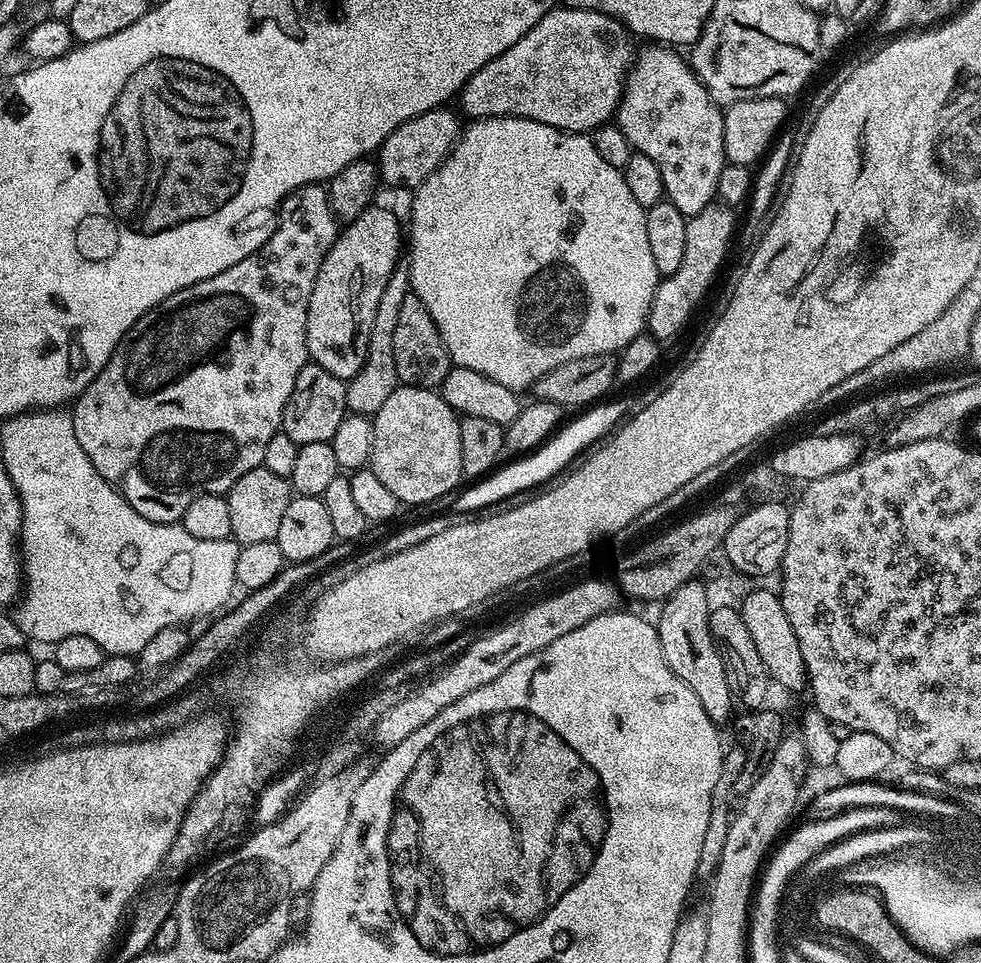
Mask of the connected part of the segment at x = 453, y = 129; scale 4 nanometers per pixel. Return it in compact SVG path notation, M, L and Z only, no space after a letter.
M441 106L410 118L384 139L378 149L378 167L380 179L385 185L414 190L419 184L426 182L426 178L430 178L434 170L442 166L442 162L455 148L462 135L461 117L456 117L450 109L451 107Z

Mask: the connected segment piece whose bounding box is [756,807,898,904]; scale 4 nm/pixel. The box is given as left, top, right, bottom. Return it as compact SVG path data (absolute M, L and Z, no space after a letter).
M860 807L851 808L843 814L838 814L829 819L808 820L806 824L796 829L788 838L787 836L777 845L773 854L769 857L765 868L763 869L761 878L759 879L756 890L761 894L770 894L776 896L776 903L780 904L780 892L776 892L776 884L780 884L780 888L784 887L784 880L788 874L800 866L804 858L811 858L816 853L816 846L828 848L832 843L842 838L859 835L861 832L887 832L898 826L898 812L888 807Z

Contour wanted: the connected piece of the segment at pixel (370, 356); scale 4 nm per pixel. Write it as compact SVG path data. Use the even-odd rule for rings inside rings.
M397 266L394 274L390 274L390 282L386 282L386 290L382 290L382 302L378 302L378 310L374 314L374 326L370 330L370 342L366 350L366 362L362 362L362 370L347 381L346 402L348 412L357 416L375 416L376 411L394 394L400 384L398 366L394 366L394 326L398 326L398 309L402 306L402 298L410 294L412 277L409 269Z

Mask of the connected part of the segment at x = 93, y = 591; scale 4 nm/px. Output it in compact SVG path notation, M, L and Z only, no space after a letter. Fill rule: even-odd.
M33 410L27 414L21 415L19 418L13 418L3 425L4 428L4 456L2 462L6 466L6 470L10 474L12 484L16 488L16 492L20 495L20 504L24 507L24 527L20 529L20 544L22 545L22 564L26 569L26 580L28 576L28 593L24 596L24 601L17 606L14 611L14 619L16 625L22 630L22 634L29 640L37 640L40 644L48 644L54 646L62 638L70 638L74 634L82 634L86 638L91 638L92 641L98 642L98 646L102 646L105 654L110 656L130 656L135 657L146 646L150 638L154 638L160 630L166 630L173 626L188 626L191 620L200 620L203 616L212 618L217 615L227 605L227 600L232 596L232 588L237 587L236 575L234 574L234 566L238 566L238 554L241 550L241 545L235 540L229 538L227 540L207 540L206 538L194 538L194 534L190 534L184 528L183 523L177 522L174 524L159 524L158 522L150 522L150 518L142 518L142 514L138 514L138 510L134 510L134 506L130 506L126 502L126 498L120 495L119 490L110 482L106 482L106 478L102 478L102 474L98 474L98 470L94 470L94 466L90 462L90 458L86 458L86 450L82 450L82 446L78 446L78 438L74 434L74 422L72 421L71 411L68 410Z

